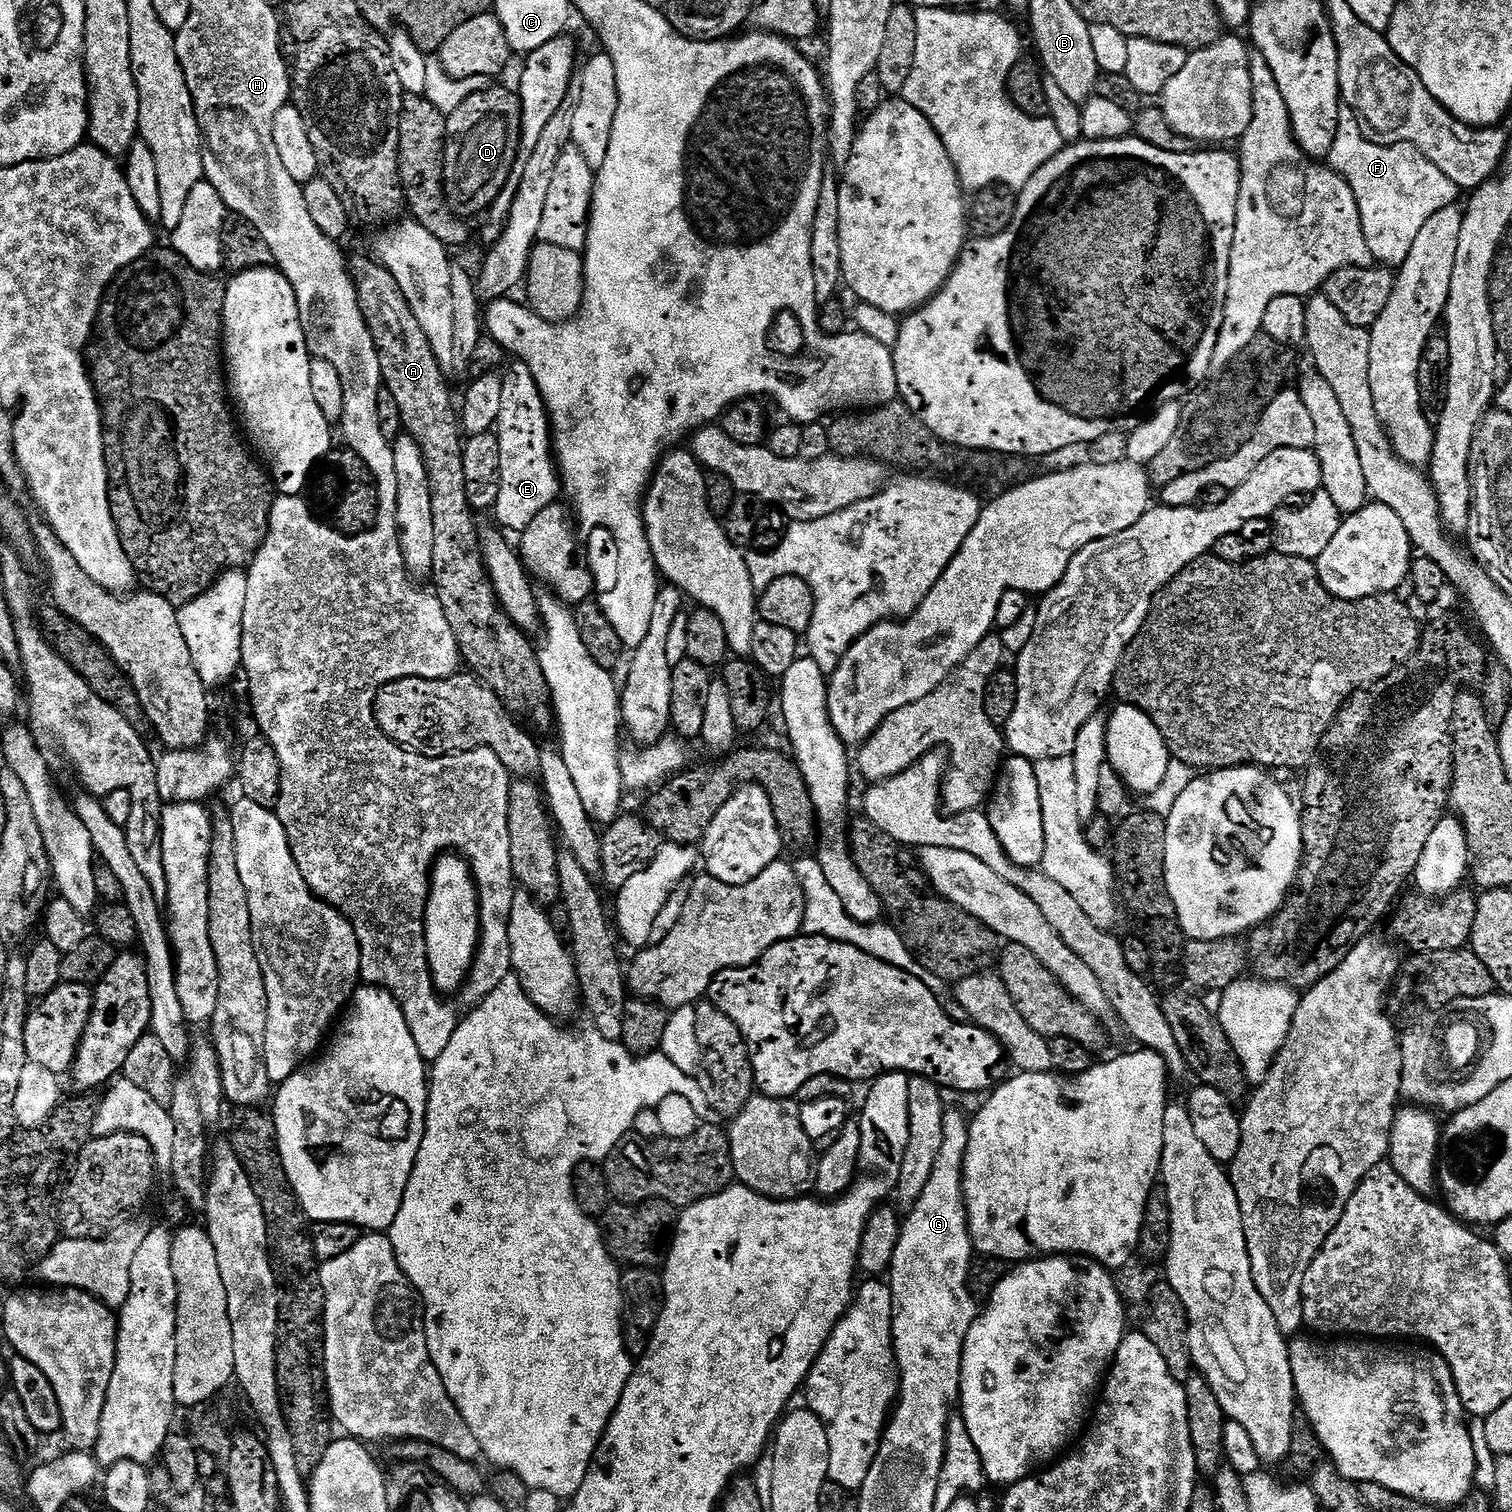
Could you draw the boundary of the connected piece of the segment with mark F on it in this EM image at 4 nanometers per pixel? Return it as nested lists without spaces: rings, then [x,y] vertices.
[[[1347,106],[1341,107],[1330,164],[1354,190],[1367,251],[1373,252],[1380,259],[1377,261],[1385,265],[1399,266],[1410,254],[1418,230],[1426,226],[1426,218],[1455,201],[1452,199],[1458,192],[1458,185],[1416,145],[1407,142],[1379,144],[1371,138],[1376,139],[1365,131],[1356,113]]]

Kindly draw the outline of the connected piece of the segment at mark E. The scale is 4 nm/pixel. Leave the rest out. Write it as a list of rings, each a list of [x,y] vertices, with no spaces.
[[[512,424],[502,426],[504,459],[502,460],[499,494],[494,511],[496,511],[496,516],[503,529],[512,530],[514,534],[519,534],[527,526],[530,526],[530,522],[536,518],[541,510],[557,501],[558,490],[561,491],[562,482],[559,473],[554,470],[555,463],[552,452],[544,452],[544,450],[538,452],[536,450],[538,438],[534,438],[534,436],[544,434],[544,432],[536,432],[536,428],[528,428],[528,432],[522,434],[520,428],[512,430],[510,426]]]

